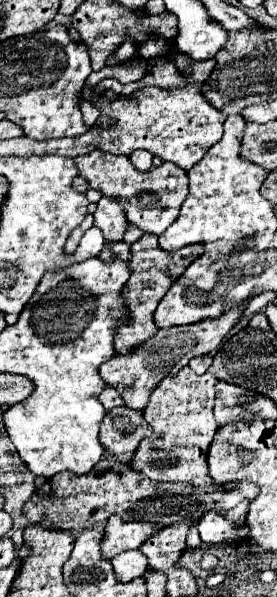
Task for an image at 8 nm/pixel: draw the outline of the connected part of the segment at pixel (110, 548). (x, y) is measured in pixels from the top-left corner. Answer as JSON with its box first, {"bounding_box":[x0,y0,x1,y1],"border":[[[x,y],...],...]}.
{"bounding_box":[102,517,158,559],"border":[[[110,517],[106,525],[106,537],[102,541],[102,555],[112,559],[114,555],[130,549],[138,549],[148,537],[158,533],[158,525],[142,521],[122,521],[120,517]]]}

